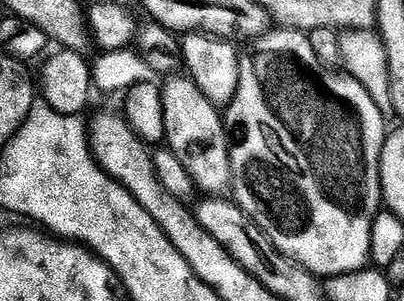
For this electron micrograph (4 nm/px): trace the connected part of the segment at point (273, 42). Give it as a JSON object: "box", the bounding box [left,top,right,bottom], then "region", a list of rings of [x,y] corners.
{"box":[222,27,386,279],"region":[[[272,27],[272,30],[270,30],[270,31],[269,31],[269,33],[264,33],[264,34],[262,34],[262,35],[261,35],[261,37],[256,37],[256,38],[254,38],[254,39],[253,39],[253,41],[252,41],[252,42],[250,42],[250,43],[249,43],[249,45],[248,45],[248,46],[246,46],[246,47],[245,47],[245,49],[242,49],[242,52],[241,52],[241,53],[240,53],[240,54],[239,54],[239,59],[240,59],[240,78],[239,78],[239,79],[238,79],[238,85],[237,85],[237,91],[236,91],[236,94],[234,94],[234,96],[233,96],[233,97],[232,97],[232,100],[231,100],[231,101],[229,101],[229,102],[227,102],[227,105],[226,105],[226,108],[225,108],[225,109],[224,109],[224,110],[223,110],[223,113],[222,113],[222,116],[223,116],[223,118],[224,118],[224,130],[226,130],[226,132],[227,132],[227,133],[228,133],[228,140],[229,140],[229,142],[230,142],[230,144],[229,144],[229,147],[228,147],[228,154],[229,154],[229,155],[230,155],[230,171],[231,171],[231,172],[232,172],[232,184],[231,184],[231,186],[230,186],[230,189],[231,189],[231,192],[233,192],[233,191],[234,191],[234,192],[236,192],[236,194],[234,194],[234,200],[235,200],[235,202],[236,202],[236,204],[237,204],[237,205],[239,205],[239,206],[240,206],[240,209],[241,209],[241,211],[242,211],[242,212],[244,212],[244,214],[245,214],[245,215],[247,215],[247,216],[248,216],[248,218],[249,218],[249,219],[251,219],[251,221],[252,221],[252,222],[254,222],[254,223],[255,223],[255,224],[256,224],[256,226],[258,226],[258,227],[259,227],[259,229],[261,229],[261,231],[262,231],[262,232],[264,232],[264,234],[265,234],[265,235],[266,235],[266,236],[268,236],[268,238],[269,238],[269,239],[271,239],[271,240],[272,240],[272,242],[273,242],[273,243],[274,243],[274,247],[275,247],[275,248],[276,248],[276,249],[277,249],[277,250],[278,250],[278,251],[282,251],[282,252],[283,252],[283,253],[284,253],[284,254],[285,254],[285,255],[286,255],[286,256],[288,256],[288,257],[289,257],[289,258],[290,258],[290,259],[294,259],[294,260],[295,260],[295,261],[297,261],[297,263],[299,263],[299,265],[301,265],[301,266],[302,266],[302,267],[306,267],[306,268],[307,268],[307,269],[309,269],[309,271],[310,271],[310,272],[312,272],[312,273],[315,273],[315,274],[316,274],[316,276],[317,276],[317,277],[319,277],[319,278],[321,278],[321,279],[331,279],[331,278],[334,278],[334,277],[338,277],[338,276],[342,276],[342,275],[343,275],[343,274],[344,274],[344,273],[352,273],[352,272],[358,272],[358,271],[360,271],[360,270],[361,270],[361,269],[363,269],[363,268],[365,268],[365,266],[367,266],[367,265],[368,265],[368,264],[369,264],[369,261],[370,261],[370,258],[371,258],[371,255],[372,255],[372,252],[371,252],[371,251],[370,251],[370,235],[371,235],[371,234],[372,234],[372,224],[373,224],[373,223],[374,223],[374,219],[375,219],[375,218],[376,218],[376,215],[377,215],[377,213],[379,213],[379,212],[381,212],[381,209],[382,209],[382,194],[381,194],[381,191],[380,191],[380,156],[381,156],[381,155],[382,155],[382,151],[383,151],[383,150],[384,150],[384,139],[385,139],[385,136],[386,136],[386,128],[385,128],[385,129],[384,129],[384,113],[383,113],[383,111],[382,111],[382,110],[380,110],[380,109],[379,109],[379,107],[378,107],[378,106],[376,106],[376,101],[375,101],[375,99],[374,99],[374,98],[372,98],[372,93],[371,93],[371,91],[370,91],[370,90],[368,90],[368,89],[367,89],[367,87],[366,87],[366,85],[367,85],[367,84],[365,84],[365,82],[364,82],[364,81],[363,81],[363,80],[357,80],[357,79],[356,79],[356,78],[355,78],[355,77],[353,77],[353,76],[351,76],[351,75],[343,75],[343,76],[344,76],[344,77],[336,77],[336,76],[340,76],[340,75],[335,75],[335,74],[334,74],[334,73],[333,73],[333,72],[330,72],[330,71],[329,71],[329,70],[328,70],[328,69],[327,69],[327,68],[325,68],[325,66],[324,66],[324,65],[323,65],[323,64],[321,64],[321,62],[320,62],[320,60],[319,60],[319,59],[318,59],[318,57],[317,57],[317,56],[316,56],[316,55],[314,55],[314,47],[313,47],[313,46],[312,46],[312,44],[311,44],[311,43],[310,43],[310,39],[309,39],[309,38],[308,38],[308,33],[307,33],[307,32],[300,32],[300,31],[298,31],[298,30],[296,30],[296,29],[285,29],[285,28],[281,28],[281,27]]]}

